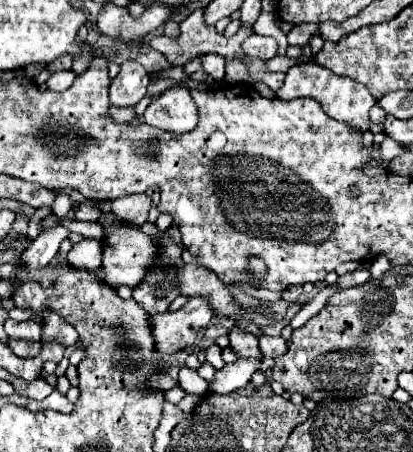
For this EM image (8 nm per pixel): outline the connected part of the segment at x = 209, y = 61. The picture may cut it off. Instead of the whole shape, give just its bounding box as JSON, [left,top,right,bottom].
[202,54,224,80]

